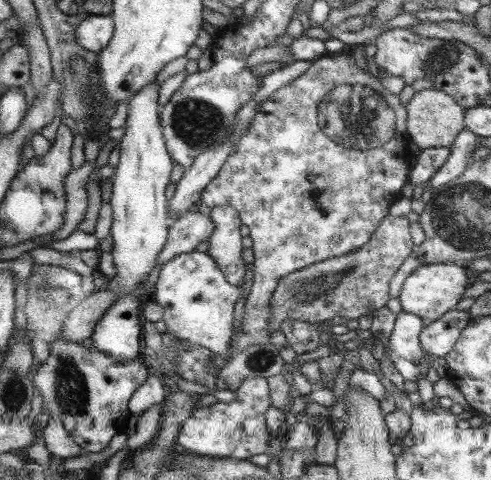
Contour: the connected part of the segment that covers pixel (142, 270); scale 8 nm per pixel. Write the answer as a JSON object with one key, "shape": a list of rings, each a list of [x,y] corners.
{"shape":[[[156,81],[150,86],[144,87],[142,91],[129,100],[129,113],[126,119],[125,136],[120,143],[120,163],[113,180],[112,198],[109,204],[112,206],[111,234],[113,238],[112,257],[117,266],[117,276],[109,278],[105,286],[108,291],[116,293],[116,302],[104,310],[104,316],[96,322],[94,332],[90,336],[93,340],[92,347],[98,351],[116,359],[118,363],[134,362],[140,354],[140,340],[142,340],[142,324],[138,318],[138,302],[142,300],[142,292],[138,290],[138,282],[149,279],[149,273],[158,266],[158,258],[161,258],[162,250],[165,250],[169,238],[172,219],[168,218],[169,201],[166,198],[166,188],[170,184],[170,172],[172,172],[172,154],[166,152],[165,138],[162,138],[163,128],[161,127],[160,108],[158,106],[158,84]]]}

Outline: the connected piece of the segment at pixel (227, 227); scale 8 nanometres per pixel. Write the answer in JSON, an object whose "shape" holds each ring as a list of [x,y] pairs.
{"shape":[[[226,204],[212,209],[210,217],[214,222],[214,232],[206,240],[209,242],[206,252],[217,261],[230,285],[241,286],[249,266],[242,256],[240,226],[243,223],[238,210]]]}

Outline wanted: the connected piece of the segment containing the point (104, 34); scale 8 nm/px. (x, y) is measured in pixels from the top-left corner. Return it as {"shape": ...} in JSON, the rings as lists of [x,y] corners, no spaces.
{"shape":[[[90,15],[78,23],[76,40],[82,48],[90,52],[102,52],[112,42],[115,30],[112,16]]]}

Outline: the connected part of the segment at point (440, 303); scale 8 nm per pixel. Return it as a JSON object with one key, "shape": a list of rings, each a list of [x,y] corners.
{"shape":[[[434,263],[418,266],[404,282],[399,299],[402,310],[408,311],[420,318],[425,326],[432,324],[442,315],[454,310],[462,299],[462,294],[468,288],[468,272],[466,268],[455,263]]]}

